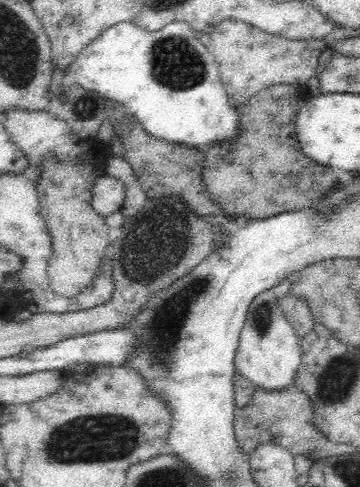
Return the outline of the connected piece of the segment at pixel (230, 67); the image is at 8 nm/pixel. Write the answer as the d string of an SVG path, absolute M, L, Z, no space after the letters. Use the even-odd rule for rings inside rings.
M234 19L217 24L210 36L210 53L218 63L220 81L233 105L266 91L270 85L305 84L317 73L319 56L328 47L325 41L292 42Z

